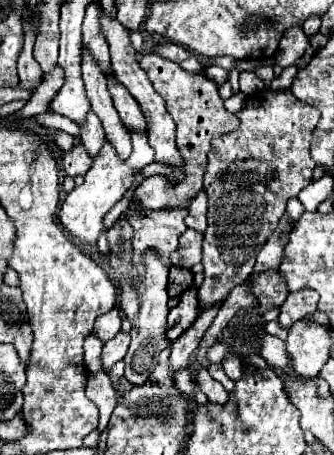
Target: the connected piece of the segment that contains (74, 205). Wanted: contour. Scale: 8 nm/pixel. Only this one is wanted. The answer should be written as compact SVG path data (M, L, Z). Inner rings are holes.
M128 130L130 132L130 140L132 140L132 154L122 160L118 158L118 152L114 150L114 146L110 142L106 142L100 150L100 154L96 156L92 168L86 172L86 182L78 188L74 188L66 200L62 202L60 208L60 222L66 228L66 232L82 242L82 244L94 244L102 232L102 218L104 214L118 202L122 200L122 196L128 192L128 188L132 186L134 174L140 172L140 168L144 168L146 164L154 162L154 150L148 144L148 136Z

